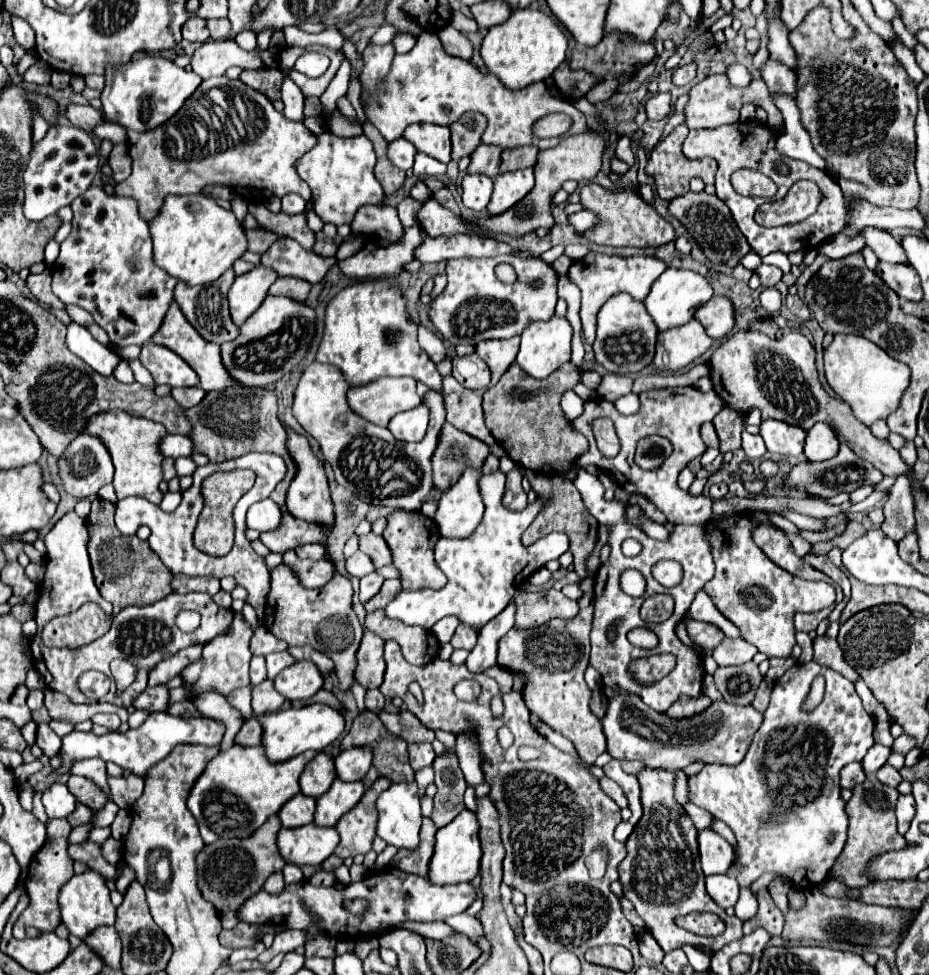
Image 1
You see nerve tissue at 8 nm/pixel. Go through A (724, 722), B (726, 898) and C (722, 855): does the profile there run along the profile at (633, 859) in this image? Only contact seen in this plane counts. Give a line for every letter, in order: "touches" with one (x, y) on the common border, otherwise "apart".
A: touches (660, 768)
B: touches (711, 897)
C: touches (699, 855)

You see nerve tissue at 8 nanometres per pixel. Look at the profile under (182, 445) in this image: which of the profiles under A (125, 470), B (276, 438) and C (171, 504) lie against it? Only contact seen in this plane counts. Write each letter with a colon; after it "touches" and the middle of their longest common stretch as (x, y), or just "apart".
A: touches (159, 445)
B: touches (193, 442)
C: apart

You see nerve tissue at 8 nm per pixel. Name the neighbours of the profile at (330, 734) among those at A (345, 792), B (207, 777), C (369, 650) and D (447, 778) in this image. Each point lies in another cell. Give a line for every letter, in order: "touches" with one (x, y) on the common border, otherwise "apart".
A: apart
B: touches (285, 760)
C: apart
D: apart

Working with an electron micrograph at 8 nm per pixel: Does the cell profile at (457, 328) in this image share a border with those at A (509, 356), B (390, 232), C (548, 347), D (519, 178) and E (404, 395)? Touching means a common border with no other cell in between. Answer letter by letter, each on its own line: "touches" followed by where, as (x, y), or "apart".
A: touches (497, 338)
B: apart
C: touches (537, 320)
D: apart
E: apart

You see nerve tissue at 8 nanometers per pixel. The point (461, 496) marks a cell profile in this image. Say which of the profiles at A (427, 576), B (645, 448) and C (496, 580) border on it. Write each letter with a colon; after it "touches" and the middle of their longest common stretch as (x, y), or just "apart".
A: touches (436, 527)
B: apart
C: touches (481, 518)

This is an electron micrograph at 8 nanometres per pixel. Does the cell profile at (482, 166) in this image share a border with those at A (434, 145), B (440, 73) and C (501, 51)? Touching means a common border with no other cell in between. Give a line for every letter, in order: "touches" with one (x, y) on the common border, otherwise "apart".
A: apart
B: touches (492, 143)
C: apart

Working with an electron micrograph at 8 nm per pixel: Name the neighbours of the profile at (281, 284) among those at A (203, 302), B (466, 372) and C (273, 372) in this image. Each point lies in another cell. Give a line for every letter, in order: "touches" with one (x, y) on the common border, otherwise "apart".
A: apart
B: apart
C: touches (287, 297)

